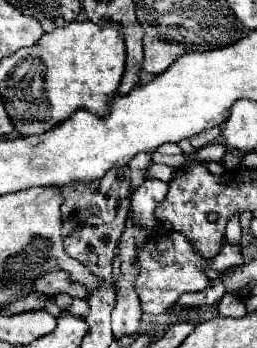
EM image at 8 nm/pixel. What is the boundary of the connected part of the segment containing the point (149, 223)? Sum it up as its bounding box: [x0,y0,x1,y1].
[131,179,167,231]

